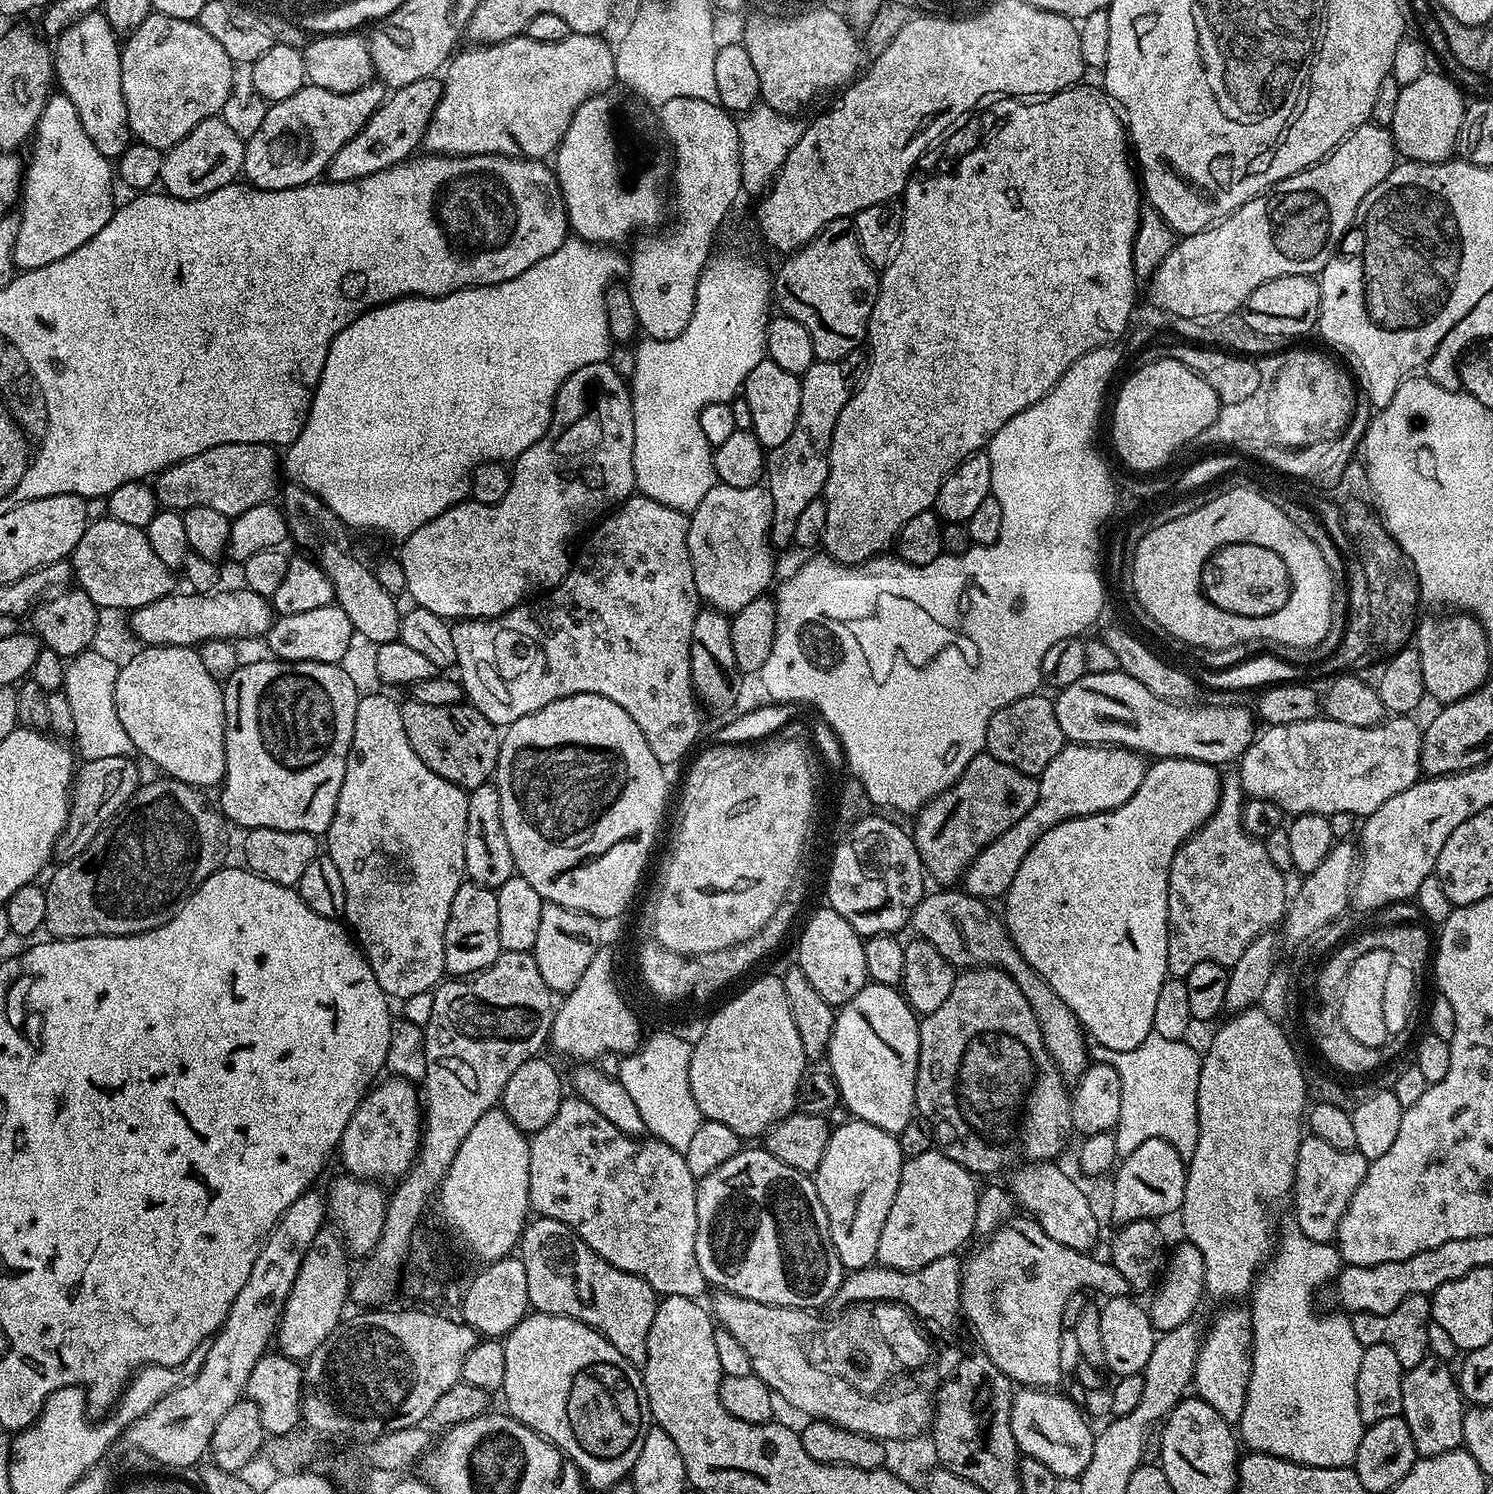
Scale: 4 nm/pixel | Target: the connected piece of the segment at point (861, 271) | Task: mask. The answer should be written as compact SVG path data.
M851 219L831 220L809 244L803 244L774 272L774 300L785 316L802 322L814 342L817 360L840 360L865 343L880 277L858 246Z

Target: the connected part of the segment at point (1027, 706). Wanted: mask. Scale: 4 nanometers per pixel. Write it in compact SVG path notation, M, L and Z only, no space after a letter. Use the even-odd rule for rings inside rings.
M1033 694L1026 698L1018 698L1018 702L1010 702L1010 706L1002 706L990 718L986 730L986 751L998 762L1006 762L1006 766L1014 766L1014 770L1022 770L1022 774L1037 778L1054 762L1054 758L1066 743L1062 734L1062 726L1058 726L1056 706L1051 699L1041 694Z

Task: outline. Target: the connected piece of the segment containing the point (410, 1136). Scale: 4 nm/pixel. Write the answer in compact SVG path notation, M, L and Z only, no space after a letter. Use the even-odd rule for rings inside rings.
M399 1078L387 1079L381 1079L379 1083L368 1089L364 1101L358 1106L358 1110L354 1110L350 1122L346 1122L346 1130L340 1139L338 1160L340 1156L341 1162L344 1163L343 1171L347 1175L357 1176L360 1180L385 1182L384 1180L393 1179L392 1181L395 1181L407 1172L420 1150L422 1100L418 1095L417 1085Z

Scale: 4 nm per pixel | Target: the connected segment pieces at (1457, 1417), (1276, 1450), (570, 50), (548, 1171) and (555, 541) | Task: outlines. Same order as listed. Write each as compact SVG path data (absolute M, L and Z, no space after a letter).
M1426 1358L1422 1362L1418 1362L1418 1366L1409 1368L1404 1373L1404 1381L1402 1382L1402 1415L1406 1422L1406 1426L1410 1426L1410 1438L1414 1438L1414 1446L1421 1457L1446 1454L1450 1450L1461 1447L1464 1443L1464 1413L1466 1411L1466 1401L1464 1397L1460 1395L1460 1385L1458 1383L1457 1373L1453 1371L1453 1369L1451 1372L1448 1367L1449 1365L1439 1358Z
M1289 1227L1288 1233L1279 1237L1278 1243L1274 1249L1274 1255L1268 1261L1266 1267L1261 1271L1251 1293L1250 1311L1252 1313L1252 1373L1248 1379L1248 1393L1246 1394L1246 1406L1242 1410L1242 1418L1238 1422L1238 1436L1241 1441L1244 1440L1247 1446L1254 1452L1265 1452L1271 1456L1277 1456L1283 1460L1289 1460L1295 1464L1303 1464L1305 1468L1346 1468L1355 1465L1358 1446L1364 1437L1366 1425L1362 1422L1362 1414L1358 1414L1358 1366L1362 1366L1362 1354L1365 1347L1354 1338L1354 1326L1351 1319L1343 1311L1332 1312L1329 1316L1319 1316L1316 1313L1316 1304L1312 1301L1312 1291L1319 1284L1335 1281L1340 1275L1342 1261L1340 1250L1335 1243L1314 1242L1310 1238L1303 1236L1299 1228Z
M574 32L558 42L538 42L526 34L521 34L497 44L468 46L465 52L463 50L457 51L443 69L442 83L444 89L440 94L440 101L430 118L428 129L424 134L423 147L429 153L442 156L498 154L499 156L519 156L525 160L544 160L551 157L555 153L556 147L562 142L562 138L570 126L570 118L574 118L574 110L578 110L578 106L582 106L584 100L599 97L601 95L599 92L610 87L616 80L616 53L613 45L611 43L608 45L604 39L603 35L591 36L590 34L578 34Z
M579 1098L563 1100L558 1106L558 1114L554 1114L554 1118L550 1118L550 1122L546 1122L546 1126L542 1126L542 1130L534 1133L530 1140L530 1198L528 1203L531 1211L537 1217L545 1216L562 1222L570 1231L575 1232L578 1238L582 1238L582 1242L586 1242L586 1246L590 1246L594 1254L598 1254L618 1270L626 1270L642 1278L661 1297L691 1296L696 1298L701 1295L699 1292L706 1288L704 1275L698 1266L698 1254L694 1250L694 1242L698 1234L697 1183L697 1176L690 1174L690 1166L686 1166L684 1153L666 1146L661 1140L627 1136L625 1132L618 1130L618 1126L606 1122L606 1118L602 1118L602 1114L598 1114L598 1110L590 1106L590 1102Z
M608 362L574 370L558 390L552 421L544 436L516 457L510 471L510 490L506 490L502 502L479 504L469 498L403 537L398 559L405 571L407 595L412 595L415 607L430 610L430 614L438 614L449 622L492 620L564 581L574 559L572 543L636 492L629 381L619 377Z

